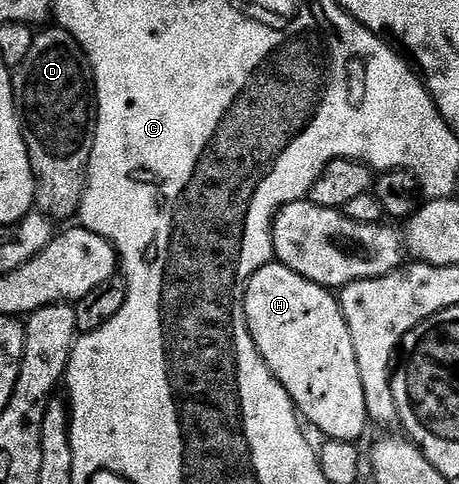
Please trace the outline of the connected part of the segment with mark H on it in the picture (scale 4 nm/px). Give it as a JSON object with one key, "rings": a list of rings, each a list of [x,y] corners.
{"rings":[[[272,263],[261,267],[248,279],[247,289],[243,293],[243,314],[257,351],[265,359],[269,371],[278,379],[281,387],[285,387],[296,410],[306,420],[308,417],[324,433],[324,438],[358,442],[359,436],[369,429],[365,387],[361,387],[361,371],[357,371],[357,351],[353,351],[353,335],[349,335],[349,327],[345,323],[345,315],[336,294],[297,275],[297,271],[289,267]]]}

